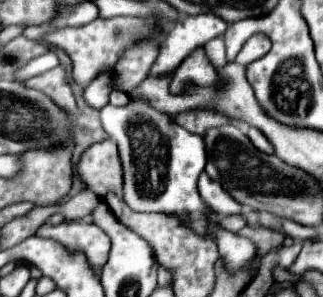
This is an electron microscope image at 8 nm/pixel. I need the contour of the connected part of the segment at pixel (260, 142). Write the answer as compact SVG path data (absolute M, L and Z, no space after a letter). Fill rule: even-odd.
M250 127L250 129L246 131L246 135L248 135L249 139L252 139L252 145L254 145L256 149L260 149L262 153L272 153L272 151L274 151L272 145L270 145L270 141L264 137L264 133L262 133L260 129Z

